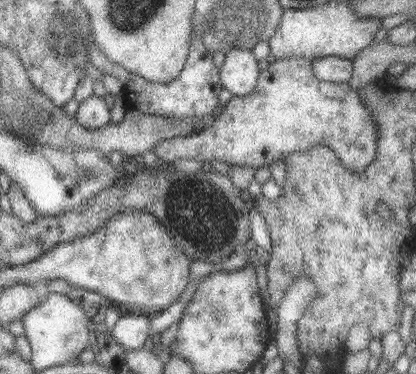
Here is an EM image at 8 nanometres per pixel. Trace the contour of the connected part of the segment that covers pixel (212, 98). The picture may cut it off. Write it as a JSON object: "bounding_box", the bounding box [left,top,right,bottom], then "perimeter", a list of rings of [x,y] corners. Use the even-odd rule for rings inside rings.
{"bounding_box":[121,37,222,121],"perimeter":[[[192,37],[186,62],[174,80],[165,83],[148,82],[141,76],[130,73],[121,92],[125,109],[127,112],[136,111],[174,121],[213,118],[221,107],[218,92],[222,87],[219,83],[219,69],[212,63],[212,56],[213,52],[206,50],[199,38]]]}

